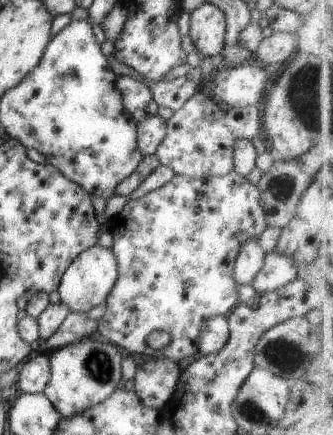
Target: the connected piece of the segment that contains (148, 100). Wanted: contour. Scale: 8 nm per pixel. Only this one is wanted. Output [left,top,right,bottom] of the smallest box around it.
[114,75,159,124]

